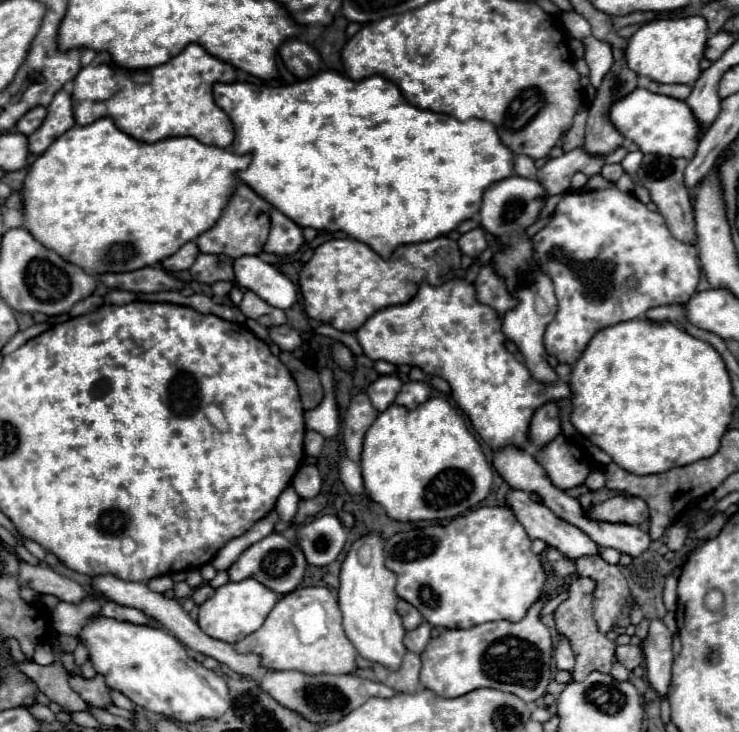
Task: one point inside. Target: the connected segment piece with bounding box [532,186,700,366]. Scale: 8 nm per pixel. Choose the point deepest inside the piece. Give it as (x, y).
(597, 239)

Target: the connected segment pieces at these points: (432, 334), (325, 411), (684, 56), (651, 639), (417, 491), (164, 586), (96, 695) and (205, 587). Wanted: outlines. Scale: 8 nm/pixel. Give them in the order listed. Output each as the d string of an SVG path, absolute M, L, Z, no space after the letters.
M464 278L448 280L442 286L420 284L418 294L408 304L380 310L362 324L356 338L370 360L418 366L430 376L448 380L456 404L494 452L504 446L526 450L530 446L528 426L534 412L546 402L572 396L568 382L540 384L506 350L502 318L494 308L480 304L474 284L468 284Z
M321 369L320 381L325 393L324 400L318 408L306 412L306 428L320 432L328 440L334 440L339 434L339 413L334 400L333 378L328 369Z
M702 16L674 18L674 20L652 20L638 28L638 32L628 40L626 62L628 66L650 80L662 84L694 84L702 70L700 60L704 58L704 48L708 40L708 26Z
M660 618L652 620L642 650L646 654L646 676L650 680L650 686L656 690L660 698L670 688L670 670L674 660L670 644L672 644L672 632Z
M430 398L408 410L392 404L364 436L364 490L386 514L402 522L452 520L476 508L490 492L492 466L466 420L446 398Z
M158 576L158 578L152 578L148 582L148 588L152 588L154 592L166 592L166 590L174 588L174 582L170 576Z
M70 674L68 676L68 682L70 686L92 706L92 708L100 708L100 710L106 710L108 706L112 706L112 696L110 696L110 690L108 686L104 684L104 678L98 674L96 678L92 680L84 680L76 674Z
M202 584L202 586L198 586L198 588L194 590L192 600L194 600L196 604L202 604L202 602L204 602L204 600L208 600L214 592L216 592L216 590L214 590L210 584Z

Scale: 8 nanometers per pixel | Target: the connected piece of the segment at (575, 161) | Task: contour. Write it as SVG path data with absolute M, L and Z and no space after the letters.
M576 148L560 158L548 160L546 166L540 170L538 180L544 184L548 196L554 196L570 188L570 180L576 172L584 172L588 178L600 174L604 160L606 156L596 156L590 154L586 148Z

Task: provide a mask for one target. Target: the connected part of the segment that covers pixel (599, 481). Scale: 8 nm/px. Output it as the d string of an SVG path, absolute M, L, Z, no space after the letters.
M594 470L594 472L588 476L588 480L584 482L584 486L588 486L590 490L600 490L600 488L604 488L604 484L606 484L604 470Z

